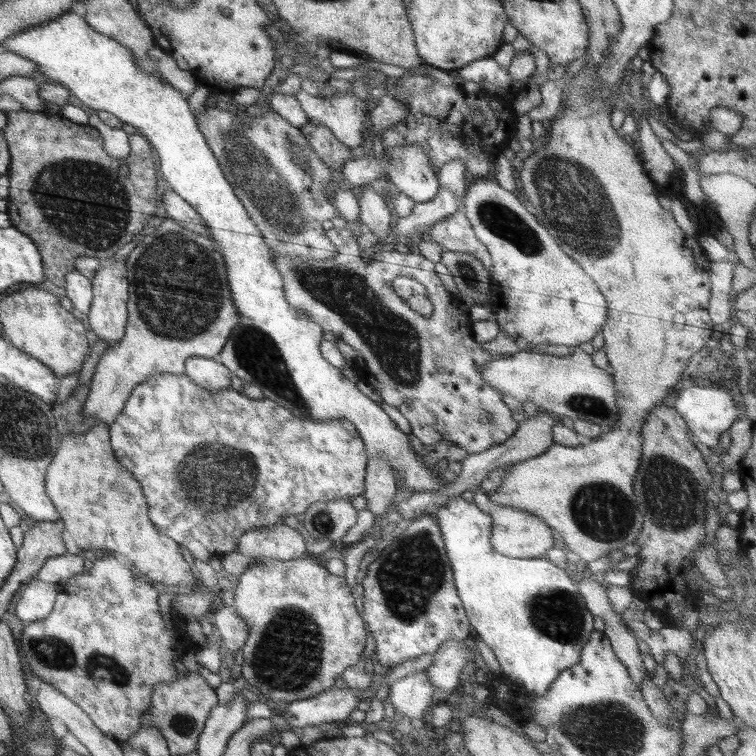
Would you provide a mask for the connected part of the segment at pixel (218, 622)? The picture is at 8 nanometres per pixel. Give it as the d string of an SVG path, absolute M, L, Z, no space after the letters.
M220 605L214 609L214 626L222 638L222 645L230 654L237 656L238 649L244 647L249 637L247 622L233 607Z

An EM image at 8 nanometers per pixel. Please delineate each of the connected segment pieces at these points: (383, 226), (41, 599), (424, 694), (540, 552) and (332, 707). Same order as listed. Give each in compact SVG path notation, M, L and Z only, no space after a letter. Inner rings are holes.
M366 185L364 191L358 192L359 199L359 220L371 230L380 242L389 234L391 214L388 211L386 199L380 197L371 185Z
M35 578L23 586L20 600L16 602L16 616L28 624L42 620L53 612L59 587Z
M425 670L398 679L389 690L390 702L398 714L419 719L423 719L436 693Z
M499 505L490 514L493 518L490 542L500 554L510 558L538 558L544 557L553 546L560 544L559 538L548 523L527 511Z
M333 685L332 688L321 692L314 698L289 703L283 707L282 715L293 730L307 724L344 722L350 712L359 704L358 691L360 690L351 687L340 689Z

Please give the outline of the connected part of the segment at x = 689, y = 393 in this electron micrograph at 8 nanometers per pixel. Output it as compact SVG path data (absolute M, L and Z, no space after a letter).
M696 386L682 390L674 409L686 422L687 428L694 439L710 448L720 445L722 433L732 427L736 420L746 417L743 404L737 404L730 395L728 388L712 388L712 386Z

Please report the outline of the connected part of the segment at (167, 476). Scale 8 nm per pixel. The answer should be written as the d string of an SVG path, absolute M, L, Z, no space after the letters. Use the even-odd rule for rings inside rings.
M186 374L152 375L134 387L125 409L109 426L109 435L113 453L118 460L124 460L126 470L138 478L142 486L142 494L148 502L147 515L156 530L175 540L187 556L204 563L212 556L220 558L236 550L237 541L249 530L285 522L284 516L303 514L316 502L352 500L365 492L368 458L352 422L345 418L324 422L294 418L268 398L250 400L228 389L208 391L194 385Z

